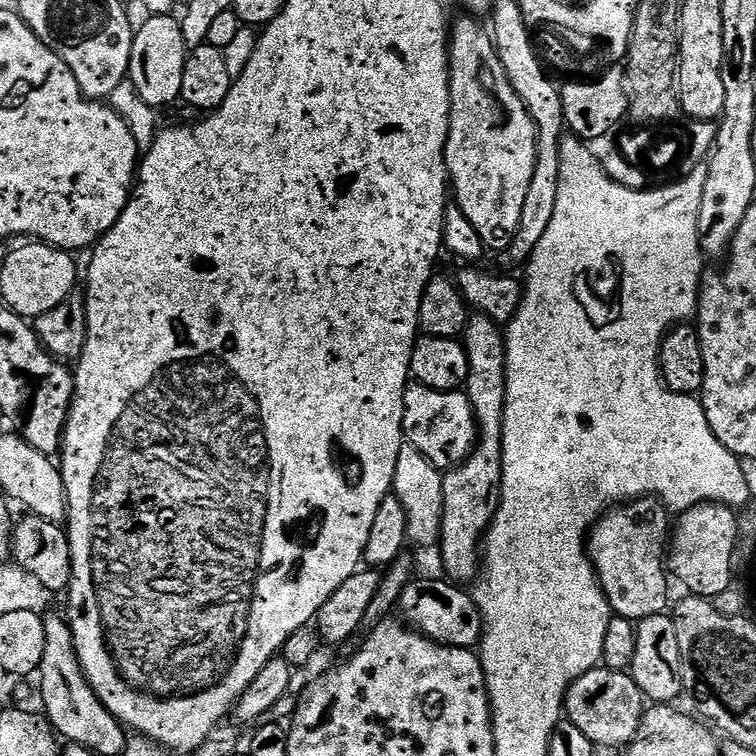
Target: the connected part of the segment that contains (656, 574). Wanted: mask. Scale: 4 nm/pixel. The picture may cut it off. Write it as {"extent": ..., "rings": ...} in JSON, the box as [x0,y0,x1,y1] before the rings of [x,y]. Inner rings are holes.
{"extent":[592,498,670,622],"rings":[[[637,498],[627,506],[616,506],[602,516],[592,532],[593,567],[604,593],[608,595],[608,604],[613,613],[624,620],[639,622],[658,616],[669,611],[668,582],[669,573],[666,571],[666,549],[670,544],[670,522],[668,526],[669,509],[665,508],[655,498]]]}

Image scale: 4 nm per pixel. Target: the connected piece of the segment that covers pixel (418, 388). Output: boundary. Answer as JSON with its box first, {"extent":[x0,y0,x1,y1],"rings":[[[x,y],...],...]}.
{"extent":[402,383,478,470],"rings":[[[409,383],[404,392],[402,410],[404,439],[441,470],[451,470],[463,464],[476,447],[478,425],[467,391],[443,392],[425,384]]]}

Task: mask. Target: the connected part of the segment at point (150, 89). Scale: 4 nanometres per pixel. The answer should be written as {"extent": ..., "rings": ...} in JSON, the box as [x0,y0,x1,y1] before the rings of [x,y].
{"extent":[127,15,189,110],"rings":[[[175,15],[147,17],[148,21],[144,25],[135,29],[132,38],[132,49],[130,50],[130,66],[128,67],[127,79],[134,82],[138,94],[142,94],[142,102],[146,102],[148,107],[163,110],[167,104],[177,103],[180,100],[182,90],[182,70],[186,66],[186,58],[189,49],[184,42],[184,35],[180,29],[180,20]]]}

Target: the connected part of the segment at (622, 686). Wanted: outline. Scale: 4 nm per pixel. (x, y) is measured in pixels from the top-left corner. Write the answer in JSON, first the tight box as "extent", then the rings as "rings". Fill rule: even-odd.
{"extent":[564,666,646,748],"rings":[[[597,666],[591,668],[586,674],[582,674],[582,678],[578,678],[570,686],[568,696],[564,700],[564,712],[566,718],[574,726],[578,726],[578,730],[582,730],[582,734],[586,734],[586,738],[590,738],[593,746],[600,744],[604,748],[620,748],[632,743],[632,739],[638,734],[638,726],[642,722],[646,711],[646,697],[644,691],[634,682],[634,678],[627,672],[615,672],[612,668],[604,668],[605,666]]]}

